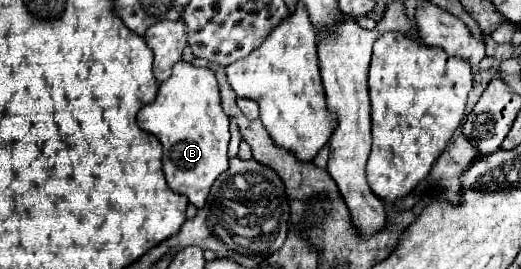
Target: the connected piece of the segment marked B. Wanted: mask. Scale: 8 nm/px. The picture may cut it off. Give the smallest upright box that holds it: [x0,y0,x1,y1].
[137,62,229,208]

